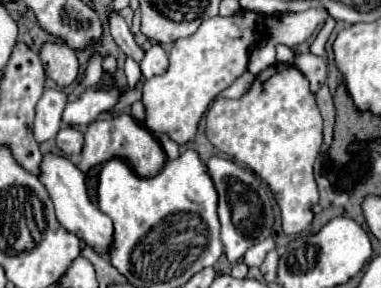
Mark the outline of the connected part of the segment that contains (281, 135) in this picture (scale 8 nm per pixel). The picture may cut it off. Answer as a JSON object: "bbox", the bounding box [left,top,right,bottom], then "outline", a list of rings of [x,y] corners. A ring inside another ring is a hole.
{"bbox":[205,62,323,236],"outline":[[[277,62],[265,68],[261,72],[261,78],[255,78],[247,94],[243,94],[239,100],[215,100],[207,112],[205,132],[215,148],[251,168],[269,186],[273,198],[281,208],[281,222],[285,234],[295,236],[307,230],[307,226],[313,220],[313,206],[319,202],[319,192],[313,178],[313,162],[323,142],[323,120],[315,102],[315,94],[311,92],[309,80],[301,74],[301,70],[295,64]]]}

